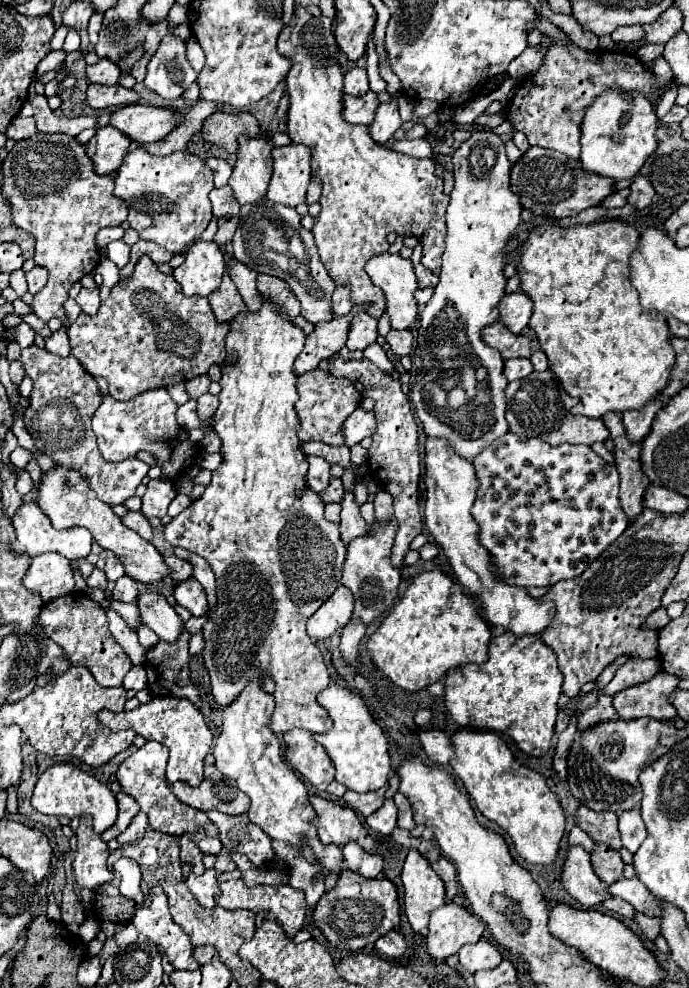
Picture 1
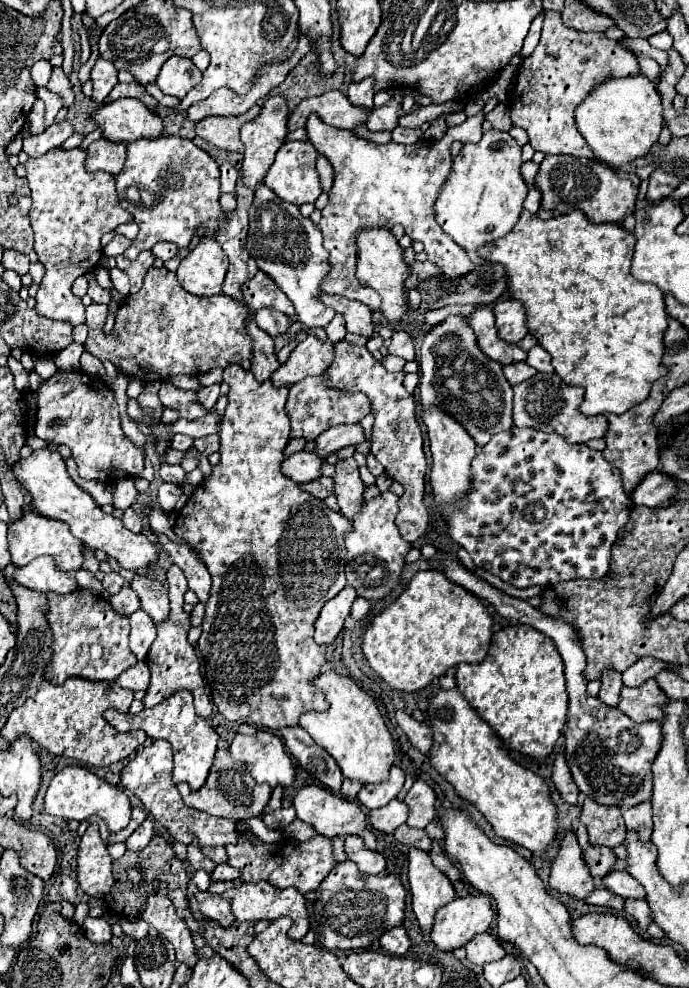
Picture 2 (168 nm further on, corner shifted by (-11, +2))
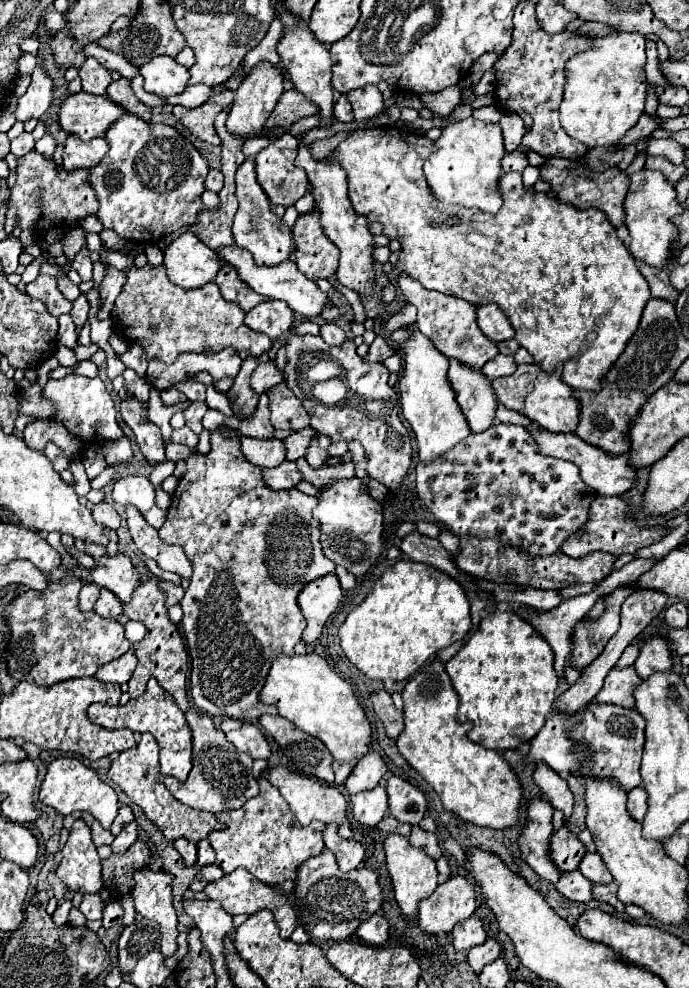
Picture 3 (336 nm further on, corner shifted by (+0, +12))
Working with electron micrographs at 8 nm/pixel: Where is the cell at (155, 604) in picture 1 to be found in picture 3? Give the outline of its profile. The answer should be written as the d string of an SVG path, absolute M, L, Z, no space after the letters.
M124 554L98 558L90 574L100 588L108 588L110 592L114 592L120 602L128 602L134 588L138 586L138 572L132 566L130 558Z

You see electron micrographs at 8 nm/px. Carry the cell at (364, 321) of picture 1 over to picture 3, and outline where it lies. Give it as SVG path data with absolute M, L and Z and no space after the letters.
M236 244L232 246L222 246L218 248L218 256L222 260L226 260L230 266L236 268L238 276L242 282L246 282L254 292L266 296L266 298L276 298L276 300L284 300L294 312L302 314L302 316L318 316L324 308L324 304L328 302L328 296L318 288L318 284L314 280L308 280L292 260L284 260L282 264L276 264L276 266L256 266L252 254Z

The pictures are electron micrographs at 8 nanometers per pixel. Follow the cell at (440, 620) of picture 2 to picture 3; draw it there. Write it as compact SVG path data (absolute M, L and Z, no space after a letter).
M398 560L340 626L340 646L372 680L406 680L438 650L464 640L472 628L470 604L458 580L424 562Z

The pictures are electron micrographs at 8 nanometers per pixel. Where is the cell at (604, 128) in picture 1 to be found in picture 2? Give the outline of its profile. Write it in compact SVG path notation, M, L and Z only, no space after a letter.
M643 74L635 78L609 78L579 104L575 110L575 122L597 160L611 168L623 168L649 154L651 146L659 140L663 128L661 96L657 94L655 84Z

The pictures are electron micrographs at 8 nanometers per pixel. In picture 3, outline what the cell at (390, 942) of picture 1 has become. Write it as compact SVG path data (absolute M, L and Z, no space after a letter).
M376 912L370 920L362 922L356 930L358 938L366 944L372 944L372 946L382 946L386 940L388 940L388 922L386 918L382 916L382 912Z

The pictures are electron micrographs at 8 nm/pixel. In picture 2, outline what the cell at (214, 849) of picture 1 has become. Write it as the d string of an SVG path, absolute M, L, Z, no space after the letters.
M215 846L215 848L205 848L203 854L207 858L211 858L215 864L221 864L221 862L227 862L227 852L225 852L225 846Z

